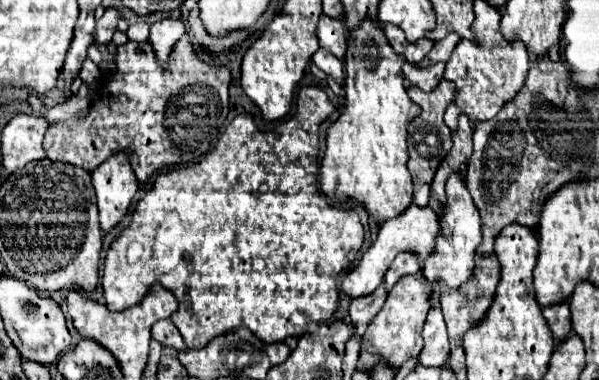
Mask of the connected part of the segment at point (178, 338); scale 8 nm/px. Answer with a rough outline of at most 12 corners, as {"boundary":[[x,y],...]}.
{"boundary":[[170,319],[154,323],[152,337],[166,347],[186,349]]}

